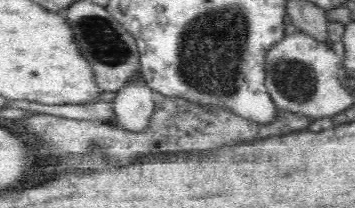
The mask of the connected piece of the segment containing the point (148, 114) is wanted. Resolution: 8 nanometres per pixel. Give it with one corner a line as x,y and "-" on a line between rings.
141,81
127,86
123,91
117,92
112,103
117,111
113,125
123,130
139,134
145,132
151,124
157,96

